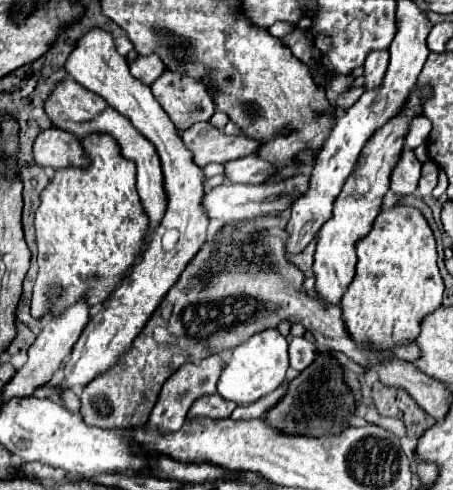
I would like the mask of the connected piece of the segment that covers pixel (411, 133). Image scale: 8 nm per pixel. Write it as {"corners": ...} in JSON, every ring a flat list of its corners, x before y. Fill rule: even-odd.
{"corners":[[418,116,410,124,410,130,408,130,408,136,406,136,406,146,410,150,414,150,416,146,424,144,430,136,430,130,432,130,432,122,426,116]]}

